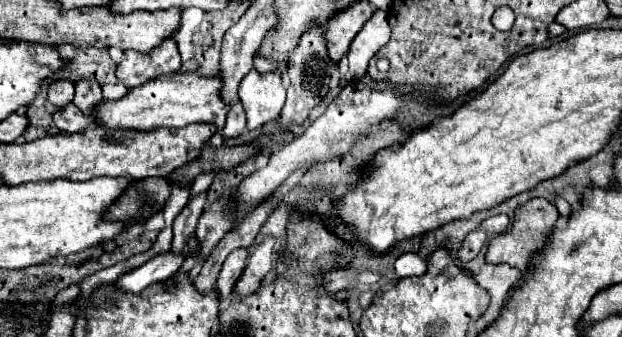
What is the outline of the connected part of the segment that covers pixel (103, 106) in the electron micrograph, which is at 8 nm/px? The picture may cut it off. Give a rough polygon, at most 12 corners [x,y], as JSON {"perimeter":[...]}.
{"perimeter":[[175,73],[95,111],[109,131],[215,123],[223,79]]}

